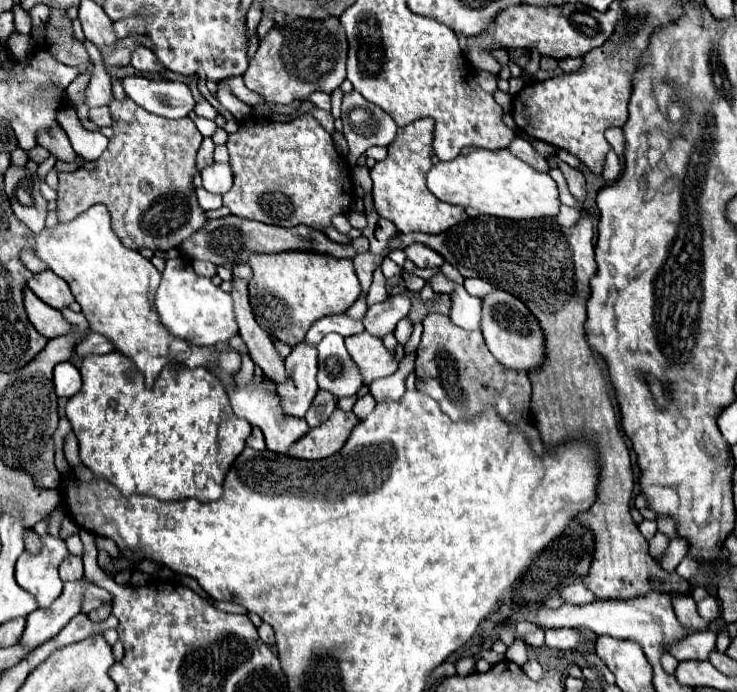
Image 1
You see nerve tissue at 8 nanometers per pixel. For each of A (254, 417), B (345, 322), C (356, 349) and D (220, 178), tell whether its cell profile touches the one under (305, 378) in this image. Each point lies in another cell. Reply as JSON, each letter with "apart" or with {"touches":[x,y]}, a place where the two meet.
{"A":{"touches":[280,405]},"B":{"touches":[310,343]},"C":"apart","D":"apart"}

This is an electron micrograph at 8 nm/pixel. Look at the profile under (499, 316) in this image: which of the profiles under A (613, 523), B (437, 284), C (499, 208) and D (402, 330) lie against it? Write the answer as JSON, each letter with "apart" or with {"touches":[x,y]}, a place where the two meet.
{"A":{"touches":[535,318]},"B":"apart","C":"apart","D":"apart"}

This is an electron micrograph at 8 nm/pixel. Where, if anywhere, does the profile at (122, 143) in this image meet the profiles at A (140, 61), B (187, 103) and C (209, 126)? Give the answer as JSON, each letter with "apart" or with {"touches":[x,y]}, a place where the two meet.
{"A":"apart","B":{"touches":[153,113]},"C":{"touches":[197,129]}}

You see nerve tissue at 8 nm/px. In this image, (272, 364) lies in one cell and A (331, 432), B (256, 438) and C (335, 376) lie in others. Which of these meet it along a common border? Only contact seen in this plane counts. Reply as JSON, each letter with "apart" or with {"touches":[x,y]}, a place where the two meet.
{"A":"apart","B":"apart","C":"apart"}

